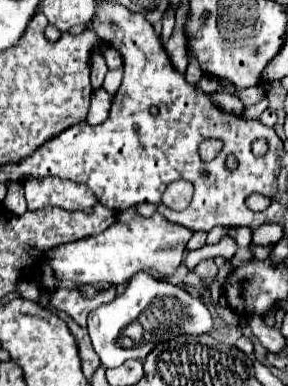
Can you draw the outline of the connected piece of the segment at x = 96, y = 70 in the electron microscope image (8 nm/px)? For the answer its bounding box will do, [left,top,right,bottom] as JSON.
[90,53,108,91]

